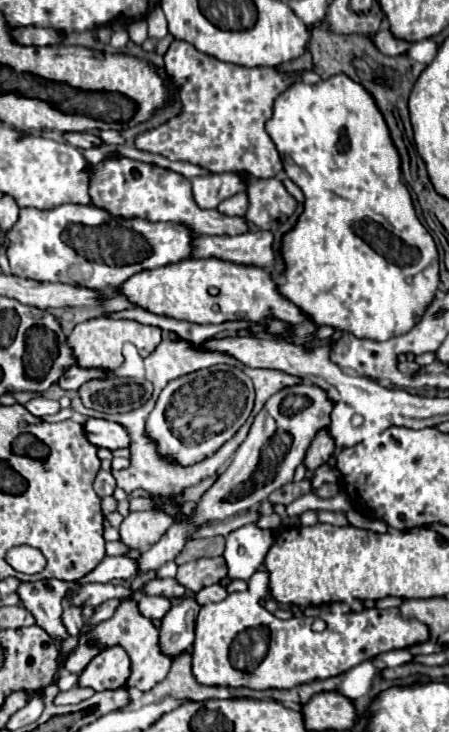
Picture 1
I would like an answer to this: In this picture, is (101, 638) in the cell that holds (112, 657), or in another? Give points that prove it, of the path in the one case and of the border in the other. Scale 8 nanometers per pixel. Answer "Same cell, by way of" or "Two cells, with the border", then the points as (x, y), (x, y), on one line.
Two cells, with the border (79, 675), (89, 665), (89, 662), (103, 652), (103, 650), (113, 646), (122, 646), (131, 659), (131, 675), (126, 682), (126, 686)

